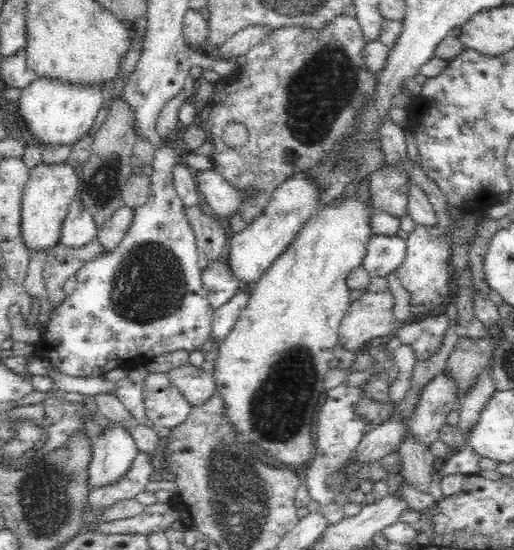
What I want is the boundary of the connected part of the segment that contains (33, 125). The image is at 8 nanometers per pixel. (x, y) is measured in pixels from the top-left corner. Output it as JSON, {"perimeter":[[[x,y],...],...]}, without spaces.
{"perimeter":[[[40,76],[21,89],[17,100],[18,108],[32,136],[43,142],[42,147],[48,144],[72,144],[92,128],[92,123],[103,106],[103,87],[104,84],[80,84]]]}

